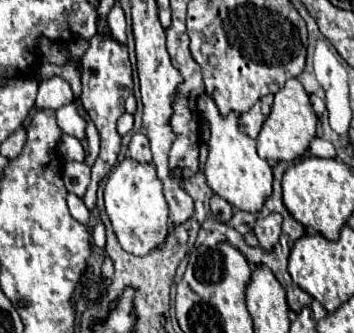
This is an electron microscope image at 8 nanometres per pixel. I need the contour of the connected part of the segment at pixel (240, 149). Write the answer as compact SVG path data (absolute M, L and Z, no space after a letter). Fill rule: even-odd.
M201 94L197 98L197 110L203 112L203 116L211 122L211 140L209 140L209 154L203 166L203 176L207 180L207 184L211 186L211 190L225 198L233 208L243 210L243 212L259 212L265 204L265 200L271 196L271 182L273 182L273 174L269 164L259 158L257 148L255 148L255 140L245 136L239 130L239 122L237 122L237 114L229 114L227 118L223 118L217 112L217 106L213 104L213 98L207 94Z

